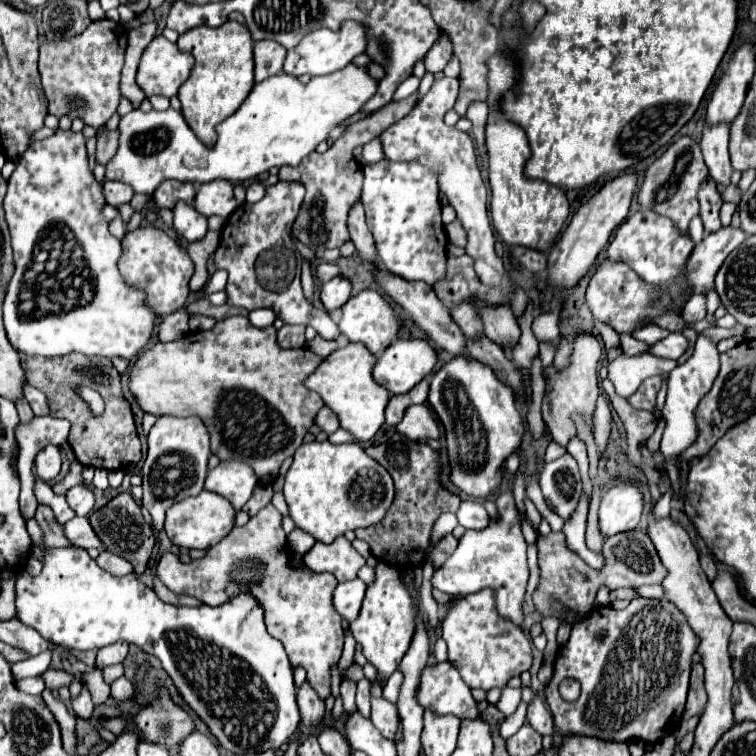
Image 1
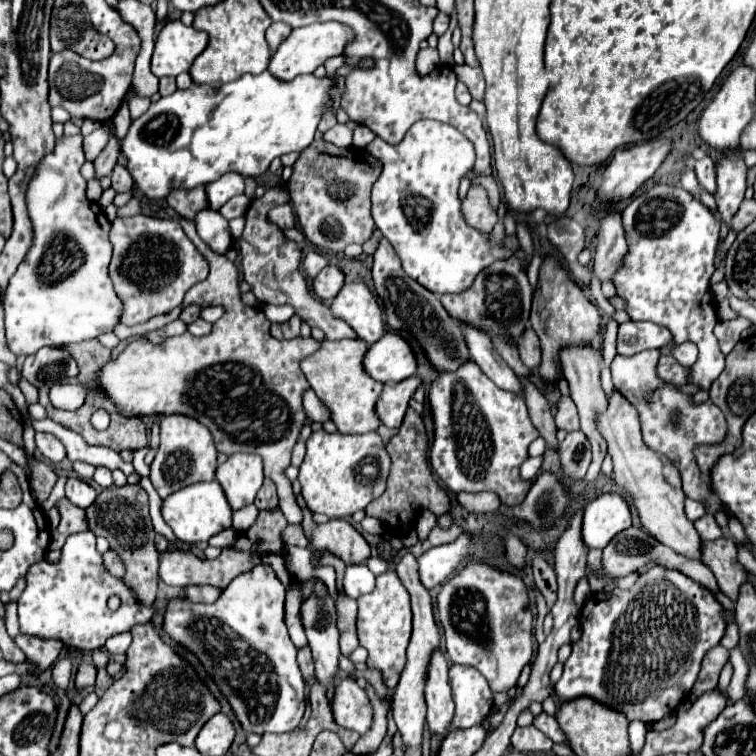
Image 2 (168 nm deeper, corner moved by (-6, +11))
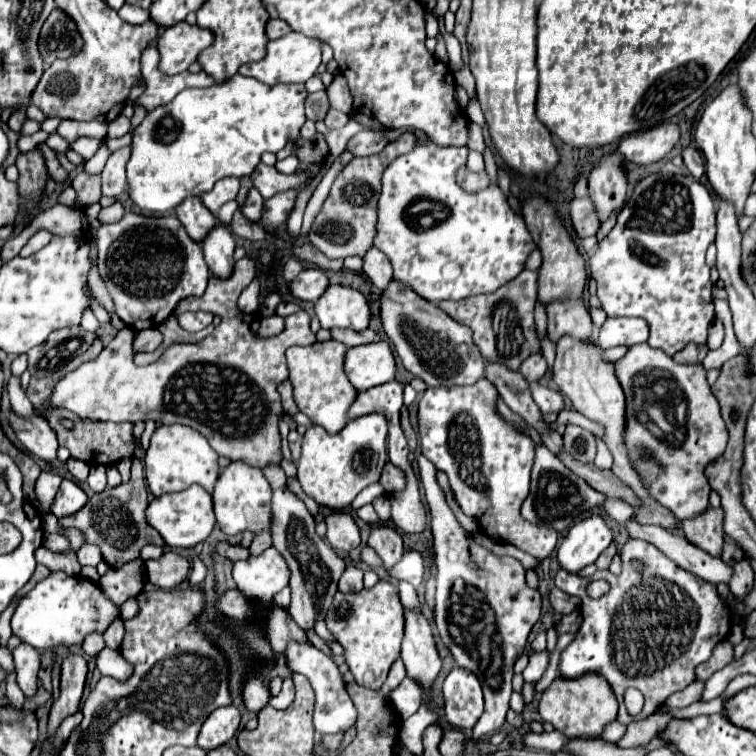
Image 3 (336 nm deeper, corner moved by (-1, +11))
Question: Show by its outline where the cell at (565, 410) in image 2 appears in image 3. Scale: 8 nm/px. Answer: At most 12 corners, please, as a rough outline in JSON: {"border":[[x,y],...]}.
{"border":[[529,383],[533,401],[543,413],[559,413],[559,391]]}

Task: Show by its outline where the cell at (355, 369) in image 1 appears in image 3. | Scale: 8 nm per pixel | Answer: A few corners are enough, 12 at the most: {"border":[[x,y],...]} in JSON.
{"border":[[339,341],[287,349],[293,399],[339,433],[357,389]]}

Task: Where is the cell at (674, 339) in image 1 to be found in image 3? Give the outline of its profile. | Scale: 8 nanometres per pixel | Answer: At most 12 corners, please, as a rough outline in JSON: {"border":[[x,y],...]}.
{"border":[[607,317],[597,341],[603,349],[645,343],[643,319]]}

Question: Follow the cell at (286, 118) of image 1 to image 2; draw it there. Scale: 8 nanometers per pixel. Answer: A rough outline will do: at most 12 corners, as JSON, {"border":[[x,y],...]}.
{"border":[[336,77],[160,97],[122,141],[160,201],[314,141]]}

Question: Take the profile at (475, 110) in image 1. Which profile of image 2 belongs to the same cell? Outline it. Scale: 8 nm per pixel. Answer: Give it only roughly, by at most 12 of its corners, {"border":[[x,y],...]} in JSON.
{"border":[[456,65],[456,75],[468,87],[472,99],[484,99],[480,69]]}

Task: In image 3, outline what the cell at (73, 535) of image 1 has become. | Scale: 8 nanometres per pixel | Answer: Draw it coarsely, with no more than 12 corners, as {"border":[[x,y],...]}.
{"border":[[43,471],[35,481],[35,495],[45,511],[61,485],[61,475]]}

